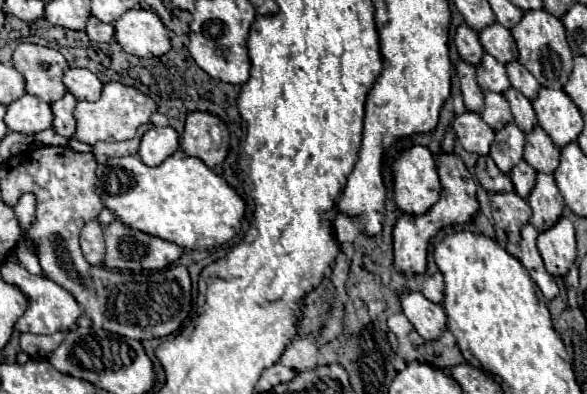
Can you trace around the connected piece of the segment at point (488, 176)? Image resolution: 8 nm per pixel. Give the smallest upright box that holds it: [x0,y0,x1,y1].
[476,155,514,193]

